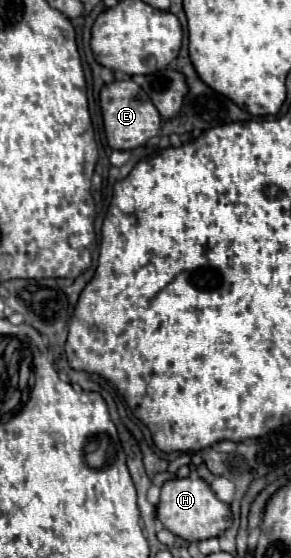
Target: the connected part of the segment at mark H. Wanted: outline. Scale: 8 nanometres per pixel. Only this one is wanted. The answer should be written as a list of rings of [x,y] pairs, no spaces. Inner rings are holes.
[[[196,477],[188,479],[172,479],[162,485],[160,501],[156,505],[156,517],[164,529],[174,533],[184,541],[202,541],[210,537],[222,535],[232,525],[232,513],[226,503],[222,503],[210,489],[210,485]]]

